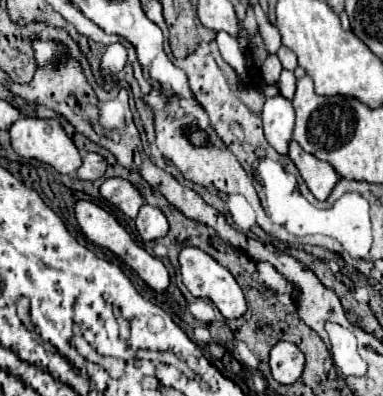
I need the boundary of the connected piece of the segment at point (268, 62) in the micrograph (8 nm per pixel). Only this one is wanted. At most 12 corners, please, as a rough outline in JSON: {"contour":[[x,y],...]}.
{"contour":[[269,54],[260,68],[265,83],[278,81],[282,65]]}

